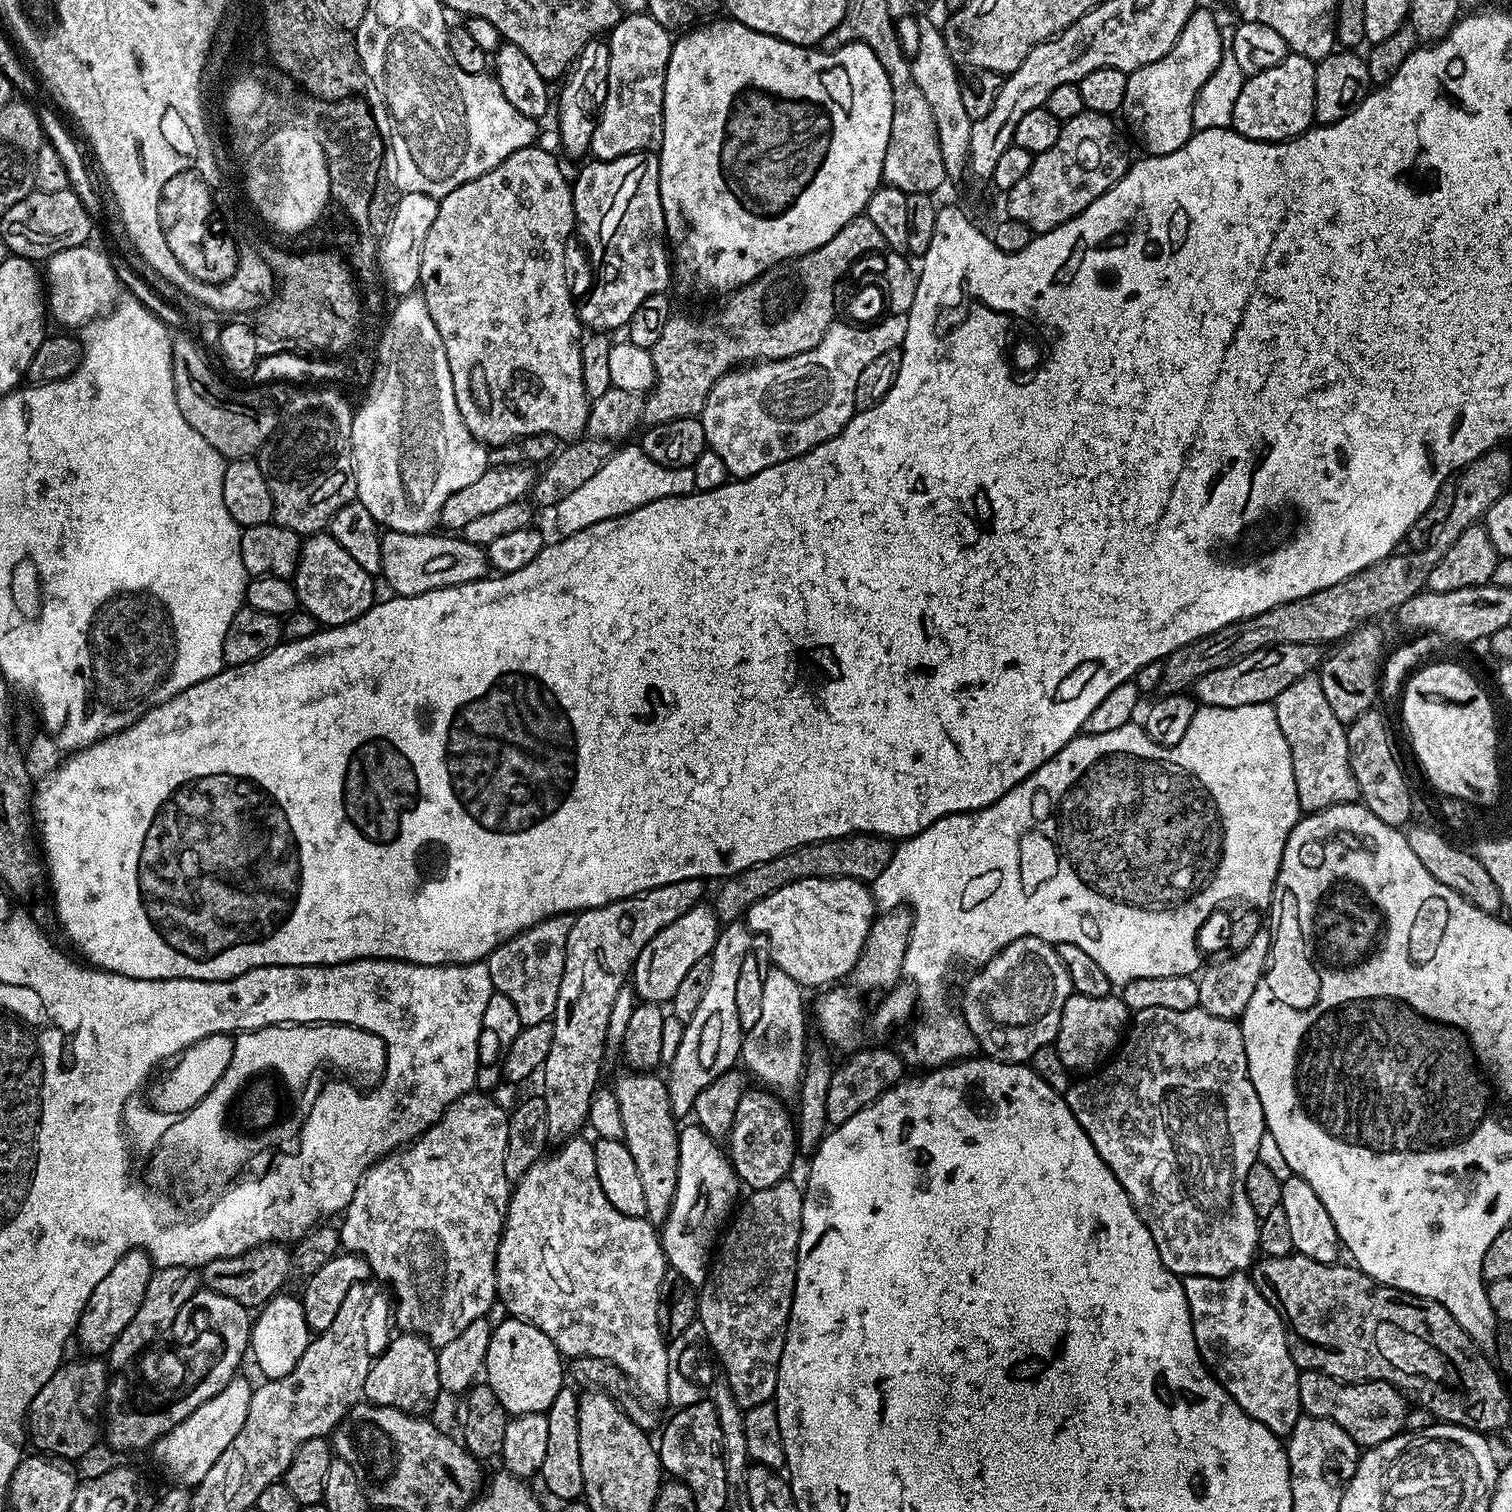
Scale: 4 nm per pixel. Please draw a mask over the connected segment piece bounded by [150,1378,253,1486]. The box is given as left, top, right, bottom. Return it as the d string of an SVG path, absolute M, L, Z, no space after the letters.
M243 1378L231 1380L210 1402L202 1402L190 1418L178 1422L152 1445L150 1452L160 1459L160 1464L173 1476L175 1483L180 1486L195 1486L206 1478L210 1466L218 1462L218 1454L234 1442L234 1434L242 1430L242 1422L246 1422L246 1410L250 1406L253 1385L247 1384Z

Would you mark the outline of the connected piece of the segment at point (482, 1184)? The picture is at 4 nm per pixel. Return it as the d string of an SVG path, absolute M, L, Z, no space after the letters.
M479 1090L467 1092L421 1136L371 1164L358 1182L354 1198L343 1209L344 1221L338 1224L341 1245L361 1256L381 1285L388 1284L384 1286L394 1301L397 1329L423 1336L437 1350L458 1338L470 1322L485 1319L498 1300L496 1251L510 1195L504 1165L508 1112L492 1098Z

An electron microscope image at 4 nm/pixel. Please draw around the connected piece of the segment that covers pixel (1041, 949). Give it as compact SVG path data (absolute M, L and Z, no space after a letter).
M1023 936L1010 942L998 955L973 972L976 973L969 978L959 1007L966 1026L970 1026L974 1038L980 1043L980 1052L985 1057L1022 1064L1031 1061L1034 1050L1055 1041L1058 1026L1062 1022L1062 1006L1066 1006L1074 993L1070 974L1066 974L1066 966L1053 945L1040 936Z

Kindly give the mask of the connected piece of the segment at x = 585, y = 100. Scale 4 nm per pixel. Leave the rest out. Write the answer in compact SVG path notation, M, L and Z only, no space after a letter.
M597 38L586 42L580 55L572 63L563 77L560 90L560 109L556 112L556 124L560 127L560 144L568 156L588 156L596 121L600 119L600 109L606 102L606 90L610 78L610 50L608 41Z

